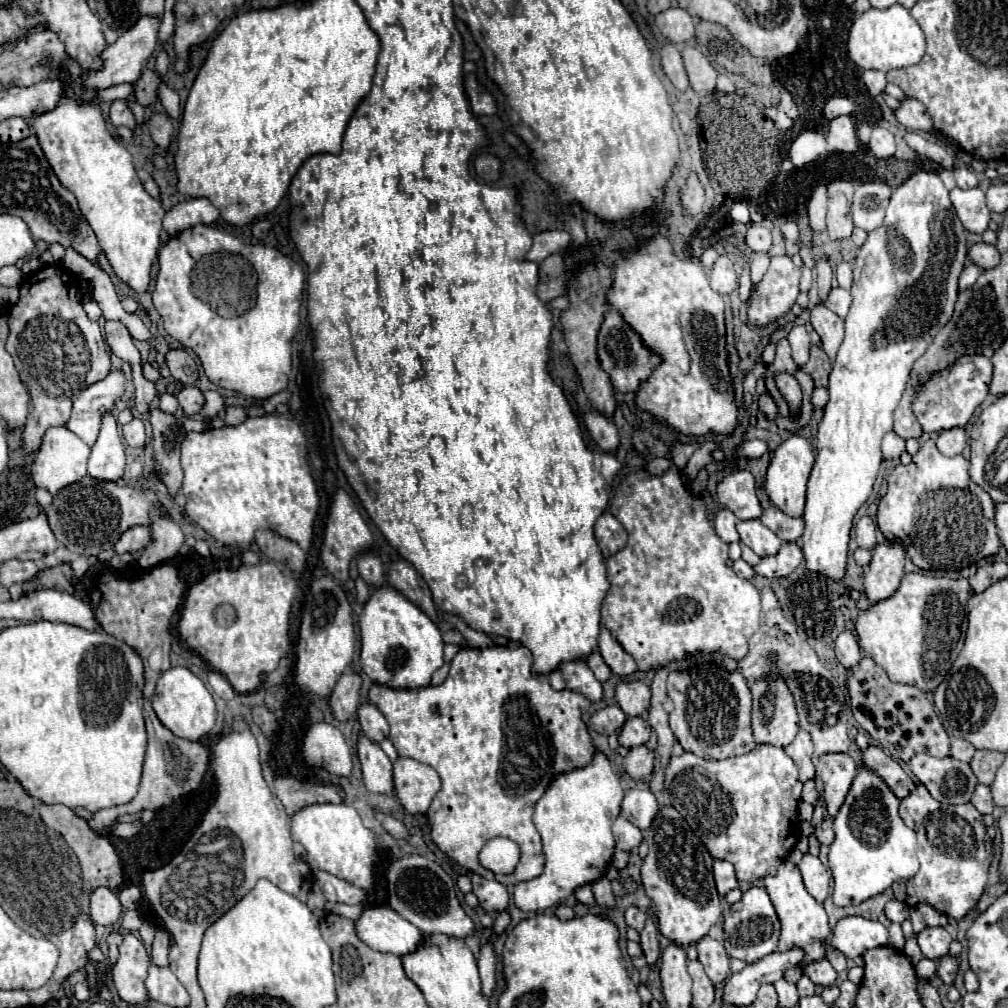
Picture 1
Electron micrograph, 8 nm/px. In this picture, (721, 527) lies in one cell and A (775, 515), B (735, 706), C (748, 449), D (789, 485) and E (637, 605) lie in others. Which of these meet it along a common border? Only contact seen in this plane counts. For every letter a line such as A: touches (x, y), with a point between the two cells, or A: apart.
A: apart
B: apart
C: apart
D: apart
E: touches (715, 531)

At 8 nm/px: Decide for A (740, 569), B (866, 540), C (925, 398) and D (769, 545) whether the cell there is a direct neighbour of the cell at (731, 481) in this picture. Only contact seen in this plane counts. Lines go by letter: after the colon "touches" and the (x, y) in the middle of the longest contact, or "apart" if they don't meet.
A: apart
B: apart
C: apart
D: touches (748, 518)

